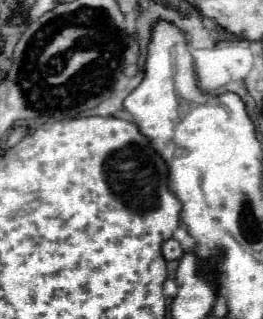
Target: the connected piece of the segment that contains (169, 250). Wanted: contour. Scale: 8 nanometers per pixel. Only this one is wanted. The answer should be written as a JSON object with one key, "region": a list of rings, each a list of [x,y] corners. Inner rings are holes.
{"region":[[[175,238],[165,240],[163,246],[161,246],[161,252],[163,252],[165,260],[179,260],[183,256],[183,250],[181,250],[181,246],[179,246],[179,242]]]}

